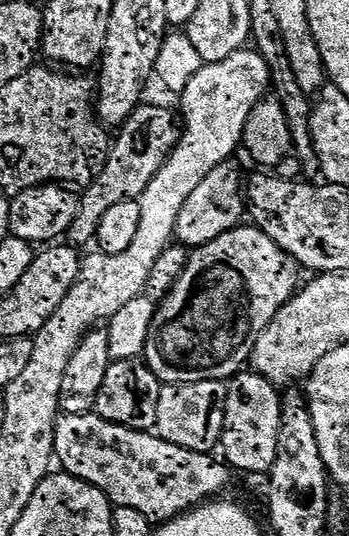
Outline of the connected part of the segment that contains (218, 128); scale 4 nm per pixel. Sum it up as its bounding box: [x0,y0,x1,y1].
[67,47,272,315]

